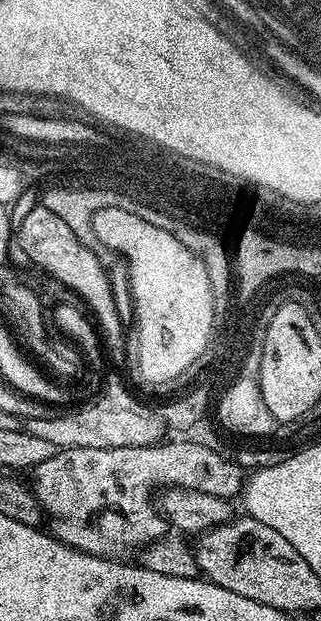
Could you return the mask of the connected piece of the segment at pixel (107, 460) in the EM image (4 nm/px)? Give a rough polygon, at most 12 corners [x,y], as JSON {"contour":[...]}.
{"contour":[[211,448],[56,449],[33,468],[59,541],[98,558],[160,537],[160,488],[234,499]]}

